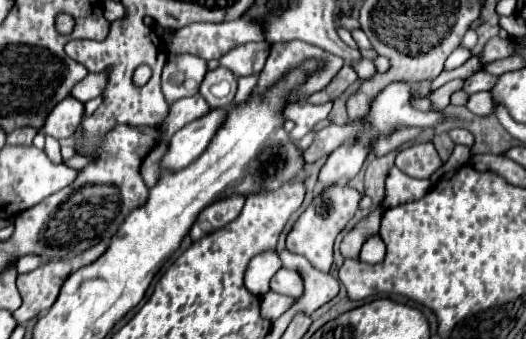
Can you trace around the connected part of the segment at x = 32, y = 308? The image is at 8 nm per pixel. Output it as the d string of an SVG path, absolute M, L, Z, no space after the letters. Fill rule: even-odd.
M98 243L98 247L92 247L90 251L84 251L74 259L54 259L34 269L32 273L20 275L18 291L22 295L22 309L16 311L16 321L26 323L34 319L38 313L50 309L66 277L78 271L80 267L94 263L106 251L106 247L106 243Z

